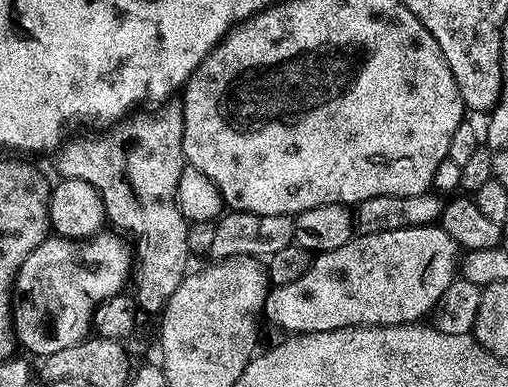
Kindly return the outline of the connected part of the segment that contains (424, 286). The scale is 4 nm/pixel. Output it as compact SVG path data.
M438 224L433 225L417 225L415 227L405 227L397 231L381 231L377 235L355 235L352 236L349 243L345 243L345 247L337 247L333 251L325 251L318 254L312 260L309 271L305 271L305 275L301 275L301 279L296 279L294 283L285 283L284 285L274 286L268 292L265 303L263 304L262 316L267 317L279 329L284 329L284 334L298 335L300 333L320 333L321 331L337 331L338 329L351 329L354 325L410 325L419 323L424 320L434 310L435 304L441 299L441 295L445 295L445 291L451 282L456 280L457 270L461 265L461 249L455 244L454 239L447 234Z

